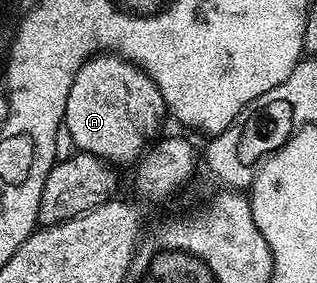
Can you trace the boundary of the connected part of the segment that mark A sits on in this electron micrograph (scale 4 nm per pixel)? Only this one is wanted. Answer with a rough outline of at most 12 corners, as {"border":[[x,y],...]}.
{"border":[[101,52],[78,68],[62,126],[77,151],[135,163],[161,133],[162,92]]}

